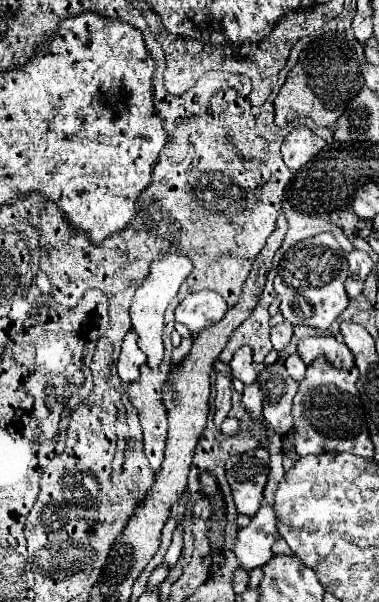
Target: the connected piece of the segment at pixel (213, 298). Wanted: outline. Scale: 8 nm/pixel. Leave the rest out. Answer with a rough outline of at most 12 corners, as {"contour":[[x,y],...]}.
{"contour":[[218,293],[184,297],[174,315],[192,335],[218,323],[228,305]]}

